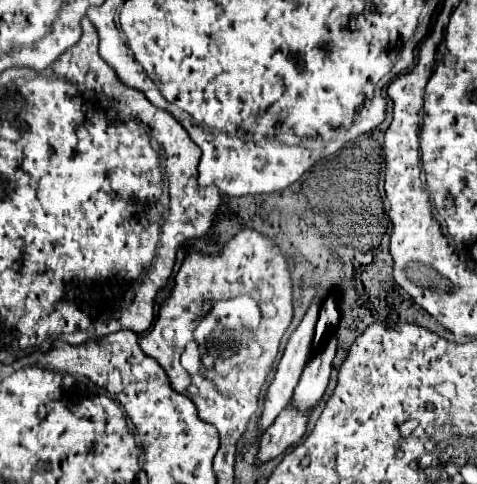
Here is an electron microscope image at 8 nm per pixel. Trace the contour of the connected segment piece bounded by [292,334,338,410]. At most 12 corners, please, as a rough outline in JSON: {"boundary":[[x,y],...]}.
{"boundary":[[336,334],[312,354],[294,390],[298,410],[312,408],[326,392]]}

